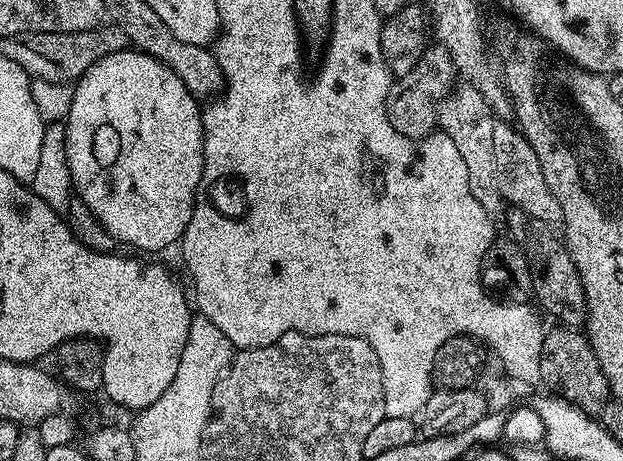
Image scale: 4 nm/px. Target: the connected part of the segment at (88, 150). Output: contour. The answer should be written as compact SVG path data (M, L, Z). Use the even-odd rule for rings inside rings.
M128 47L113 55L105 55L85 75L73 85L73 103L69 107L69 115L65 118L67 128L68 167L71 172L71 183L77 197L84 201L89 211L100 221L105 231L115 238L120 246L132 245L135 249L144 249L147 253L155 253L158 249L167 249L183 236L185 227L189 227L189 219L193 215L193 207L197 200L195 192L199 189L199 181L203 175L203 115L200 102L177 79L177 75L164 61L134 47Z

